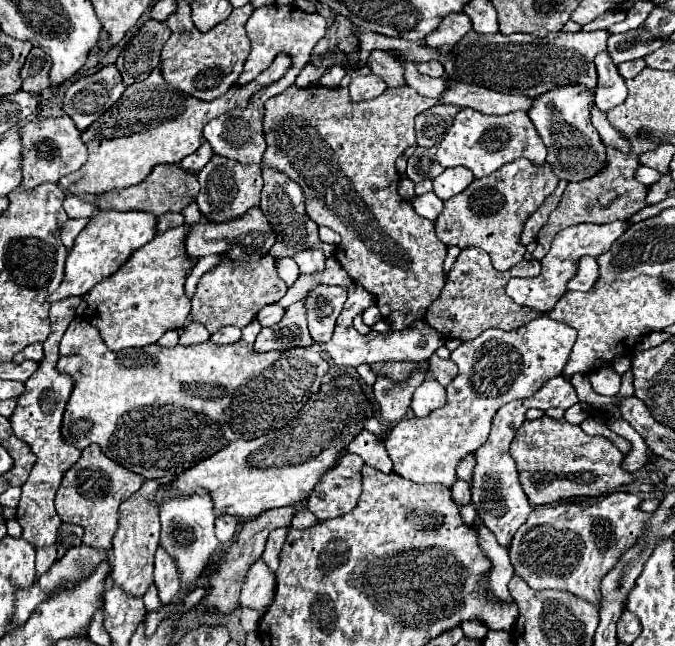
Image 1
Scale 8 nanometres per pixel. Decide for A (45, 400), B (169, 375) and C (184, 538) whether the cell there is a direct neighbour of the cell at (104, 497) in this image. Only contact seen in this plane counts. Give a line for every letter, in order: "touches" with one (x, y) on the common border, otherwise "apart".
A: touches (59, 487)
B: touches (114, 460)
C: apart

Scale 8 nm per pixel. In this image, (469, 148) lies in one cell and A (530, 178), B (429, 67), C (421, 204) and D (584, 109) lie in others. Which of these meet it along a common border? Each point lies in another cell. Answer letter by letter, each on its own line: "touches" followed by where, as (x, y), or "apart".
A: touches (510, 162)
B: apart
C: apart
D: touches (538, 135)

